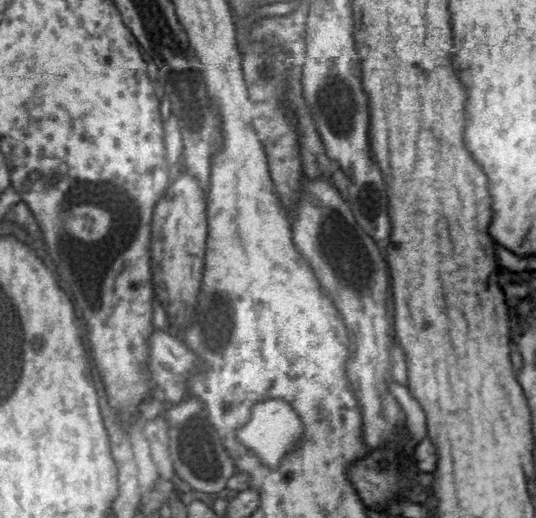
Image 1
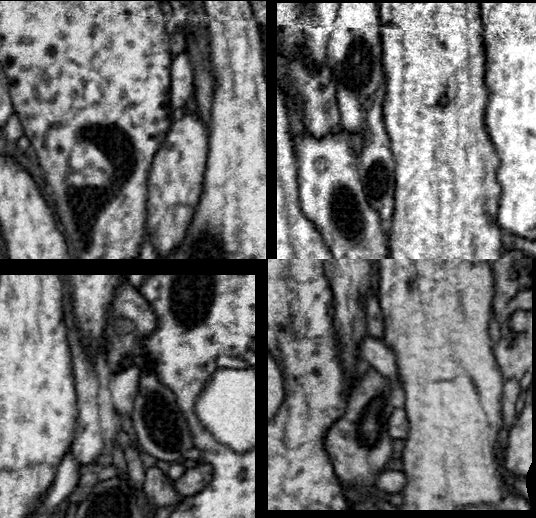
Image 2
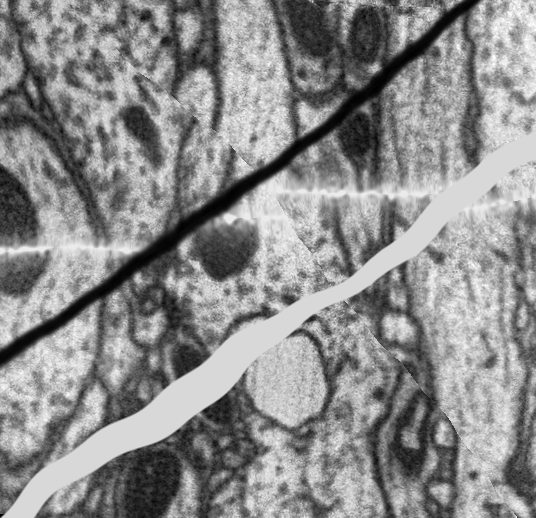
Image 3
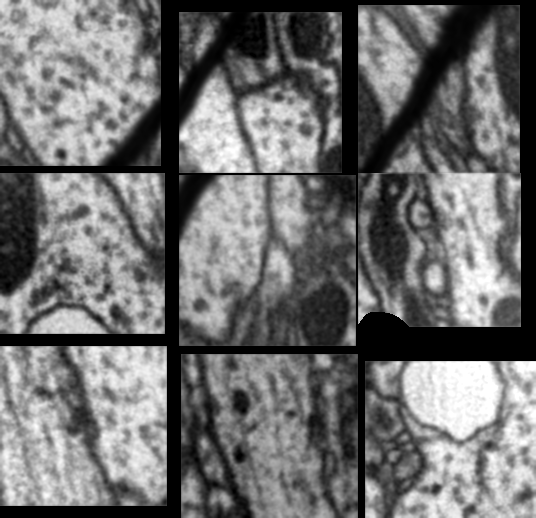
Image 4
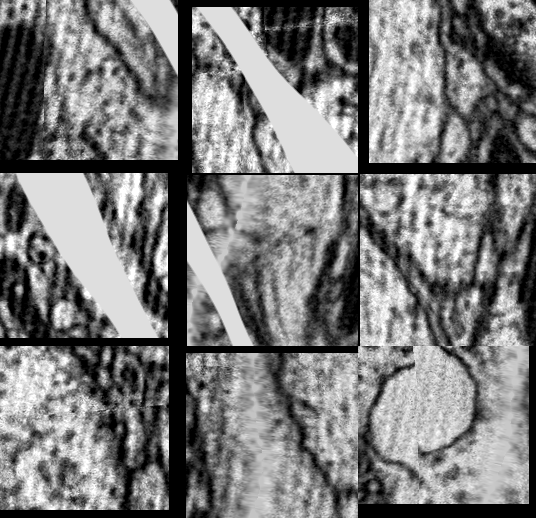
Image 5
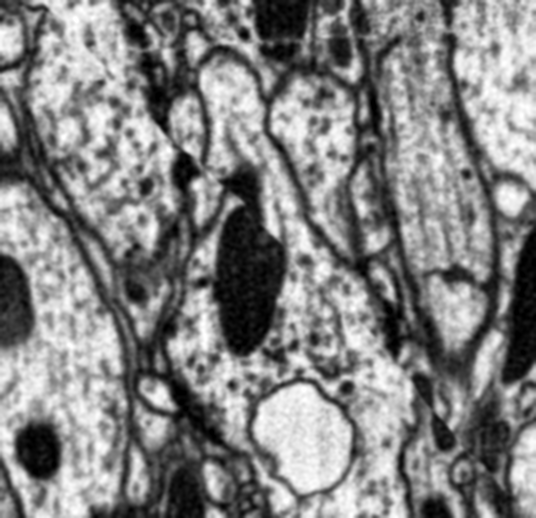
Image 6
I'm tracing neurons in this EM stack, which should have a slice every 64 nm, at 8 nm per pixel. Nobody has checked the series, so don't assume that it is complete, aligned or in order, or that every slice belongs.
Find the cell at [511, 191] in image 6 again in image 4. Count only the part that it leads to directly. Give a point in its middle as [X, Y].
[323, 359]

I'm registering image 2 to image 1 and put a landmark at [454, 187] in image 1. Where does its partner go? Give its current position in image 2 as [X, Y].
[465, 171]

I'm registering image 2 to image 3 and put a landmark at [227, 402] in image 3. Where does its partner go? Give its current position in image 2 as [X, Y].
[175, 429]

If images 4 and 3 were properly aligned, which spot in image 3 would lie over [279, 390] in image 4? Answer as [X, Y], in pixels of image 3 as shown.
[479, 220]

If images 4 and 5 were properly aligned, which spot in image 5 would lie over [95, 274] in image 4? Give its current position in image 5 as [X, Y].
[89, 142]

